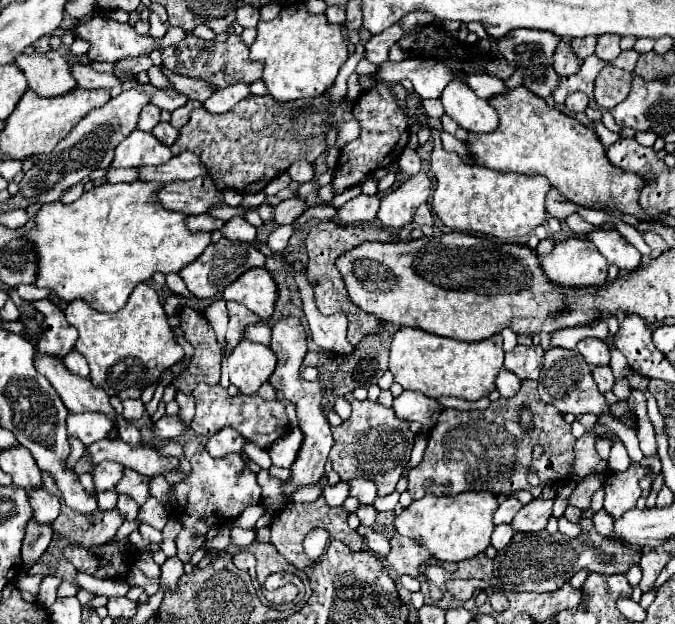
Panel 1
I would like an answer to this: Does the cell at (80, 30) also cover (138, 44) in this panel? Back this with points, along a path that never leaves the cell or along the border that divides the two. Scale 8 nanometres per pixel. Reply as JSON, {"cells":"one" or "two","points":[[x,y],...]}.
{"cells":"one","points":[[115,34]]}

